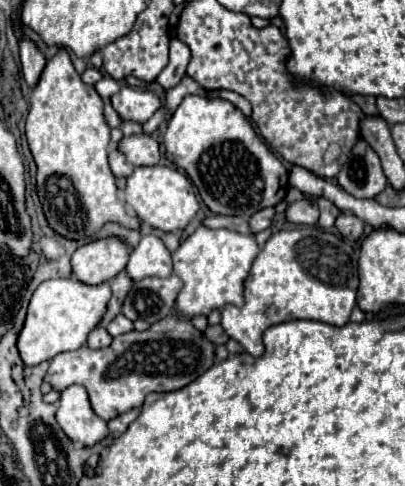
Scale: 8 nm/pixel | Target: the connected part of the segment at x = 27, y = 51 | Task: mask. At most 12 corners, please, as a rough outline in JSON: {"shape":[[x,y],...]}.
{"shape":[[21,39],[21,71],[37,85],[47,61],[35,43]]}

